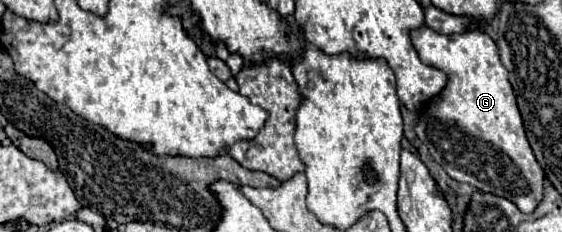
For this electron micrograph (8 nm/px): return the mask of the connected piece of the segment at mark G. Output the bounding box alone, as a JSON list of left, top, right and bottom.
[411,27,545,213]

